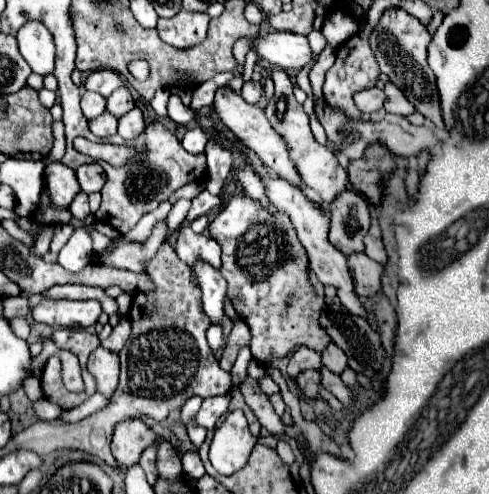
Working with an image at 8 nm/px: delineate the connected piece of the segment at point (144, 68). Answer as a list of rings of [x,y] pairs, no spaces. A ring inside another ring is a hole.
[[[146,60],[132,61],[128,68],[137,80],[144,81],[149,76],[149,64]]]

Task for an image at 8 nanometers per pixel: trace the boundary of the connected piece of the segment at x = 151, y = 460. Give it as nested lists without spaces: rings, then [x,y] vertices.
[[[154,448],[144,450],[144,452],[142,452],[142,458],[140,458],[140,462],[138,462],[138,464],[144,468],[146,478],[158,476],[158,472],[156,472],[156,450],[154,450]]]

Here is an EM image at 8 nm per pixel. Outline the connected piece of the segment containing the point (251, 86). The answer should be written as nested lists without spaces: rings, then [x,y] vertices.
[[[248,80],[248,82],[242,86],[240,96],[242,96],[246,102],[250,102],[250,104],[260,102],[260,98],[262,98],[262,84],[260,84],[260,82],[254,82],[254,80]]]

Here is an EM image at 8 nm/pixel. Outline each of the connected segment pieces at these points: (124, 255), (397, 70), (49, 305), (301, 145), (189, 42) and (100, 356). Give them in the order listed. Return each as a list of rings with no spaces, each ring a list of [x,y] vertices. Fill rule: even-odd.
[[[160,220],[154,224],[152,234],[146,242],[128,242],[122,236],[118,236],[102,252],[102,264],[120,266],[130,272],[142,272],[144,264],[156,254],[160,244],[166,240],[166,234],[168,234],[166,220]]]
[[[388,8],[378,26],[370,32],[370,48],[374,50],[376,62],[380,70],[390,78],[394,86],[398,86],[406,94],[406,78],[408,78],[408,98],[414,104],[414,108],[428,120],[432,120],[438,128],[444,128],[442,116],[440,116],[440,102],[438,102],[438,90],[436,90],[436,78],[426,62],[426,46],[430,42],[430,32],[418,18],[410,16],[402,8]]]
[[[42,300],[32,308],[34,322],[62,326],[62,328],[88,328],[98,322],[102,314],[100,302],[94,300]]]
[[[274,68],[272,72],[272,80],[274,80],[274,86],[276,86],[276,92],[274,96],[270,98],[268,106],[266,106],[266,118],[270,120],[270,124],[274,126],[274,130],[282,136],[282,140],[286,142],[286,146],[290,148],[290,160],[294,162],[300,178],[302,178],[302,184],[306,188],[312,188],[316,190],[316,194],[320,196],[320,200],[324,204],[332,202],[336,198],[336,194],[340,194],[346,184],[348,184],[348,174],[346,170],[338,164],[336,156],[324,146],[324,144],[318,144],[310,126],[308,126],[308,114],[304,112],[304,108],[296,102],[294,94],[292,94],[292,80],[290,76],[286,74],[286,70],[282,68]]]
[[[178,12],[174,18],[160,18],[158,20],[158,36],[176,48],[190,48],[196,46],[206,38],[210,16],[206,12]]]
[[[98,346],[88,360],[88,372],[96,380],[96,388],[100,394],[110,398],[118,384],[118,372],[120,372],[120,360],[118,354]]]

